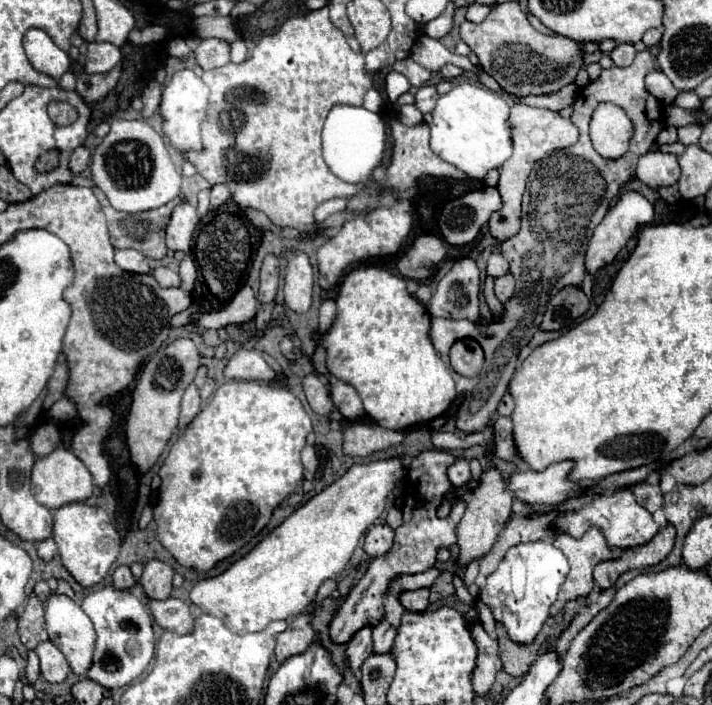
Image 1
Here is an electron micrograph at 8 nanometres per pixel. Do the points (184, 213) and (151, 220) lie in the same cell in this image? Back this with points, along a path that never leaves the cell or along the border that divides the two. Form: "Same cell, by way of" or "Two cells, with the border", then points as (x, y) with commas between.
Two cells, with the border (168, 249), (166, 245), (166, 229), (169, 225), (171, 214), (179, 204), (182, 204), (182, 201), (186, 201)

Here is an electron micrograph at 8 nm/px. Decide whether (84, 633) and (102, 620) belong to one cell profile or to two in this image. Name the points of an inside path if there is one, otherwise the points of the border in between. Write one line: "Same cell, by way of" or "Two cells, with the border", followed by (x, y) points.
Two cells, with the border (81, 608), (91, 619), (97, 633), (93, 664), (90, 665), (89, 671), (85, 676)

